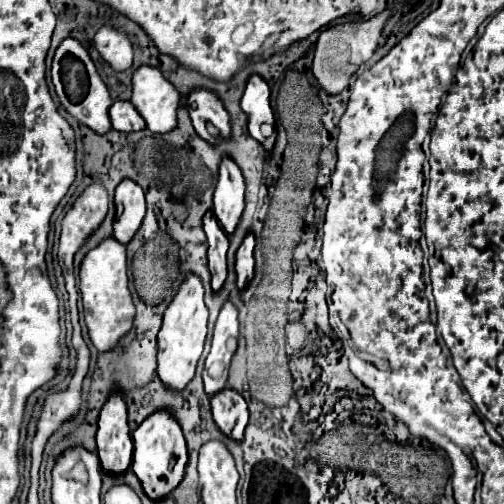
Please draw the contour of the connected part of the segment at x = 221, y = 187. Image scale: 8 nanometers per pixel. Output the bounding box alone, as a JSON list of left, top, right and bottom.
[213,156,245,234]

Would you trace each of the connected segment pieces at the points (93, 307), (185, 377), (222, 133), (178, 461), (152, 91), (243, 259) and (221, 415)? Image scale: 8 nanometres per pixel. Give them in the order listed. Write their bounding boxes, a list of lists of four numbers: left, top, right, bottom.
[[79,236,135,352],[157,272,209,390],[187,88,231,144],[131,410,187,500],[131,64,179,134],[235,232,255,290],[211,386,249,440]]

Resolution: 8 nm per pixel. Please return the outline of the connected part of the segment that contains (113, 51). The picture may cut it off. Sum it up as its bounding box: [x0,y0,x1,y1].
[95,24,133,72]

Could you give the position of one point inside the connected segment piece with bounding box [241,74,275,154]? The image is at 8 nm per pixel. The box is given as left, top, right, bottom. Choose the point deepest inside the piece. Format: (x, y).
(255, 102)

